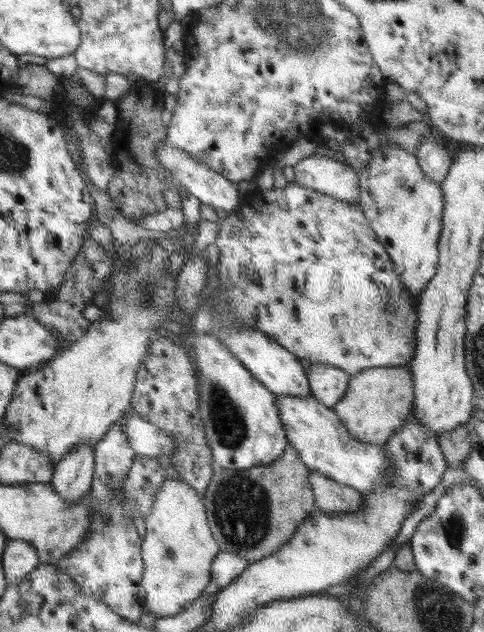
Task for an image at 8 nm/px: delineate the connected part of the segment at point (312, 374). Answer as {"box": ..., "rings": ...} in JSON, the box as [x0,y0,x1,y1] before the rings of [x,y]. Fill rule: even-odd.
{"box":[306,364,352,408],"rings":[[[331,364],[308,365],[306,374],[311,395],[330,408],[341,401],[352,376]]]}

